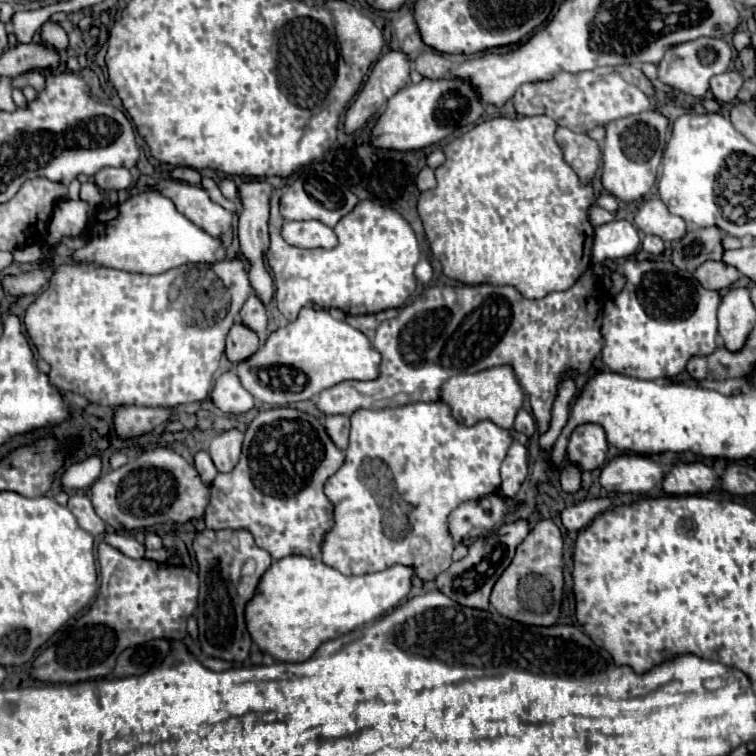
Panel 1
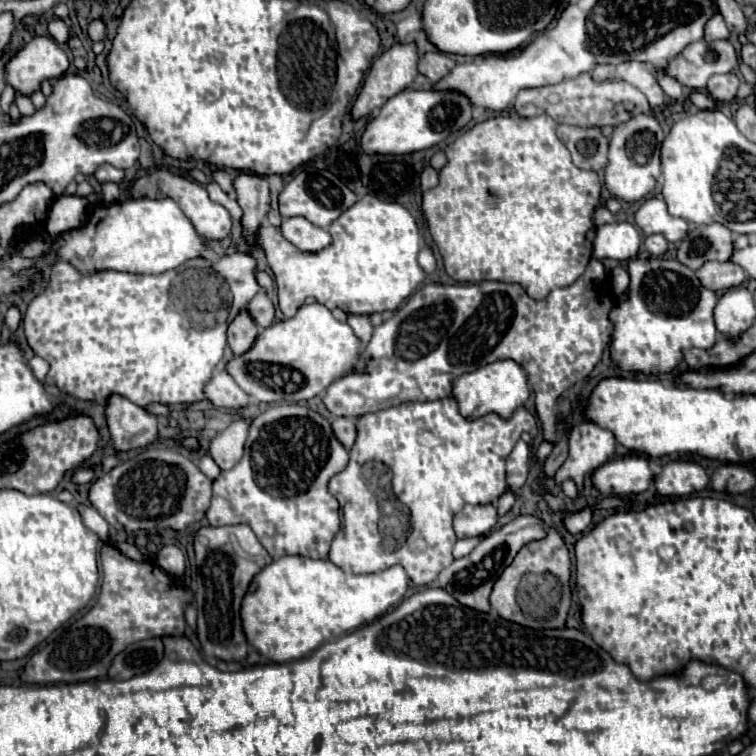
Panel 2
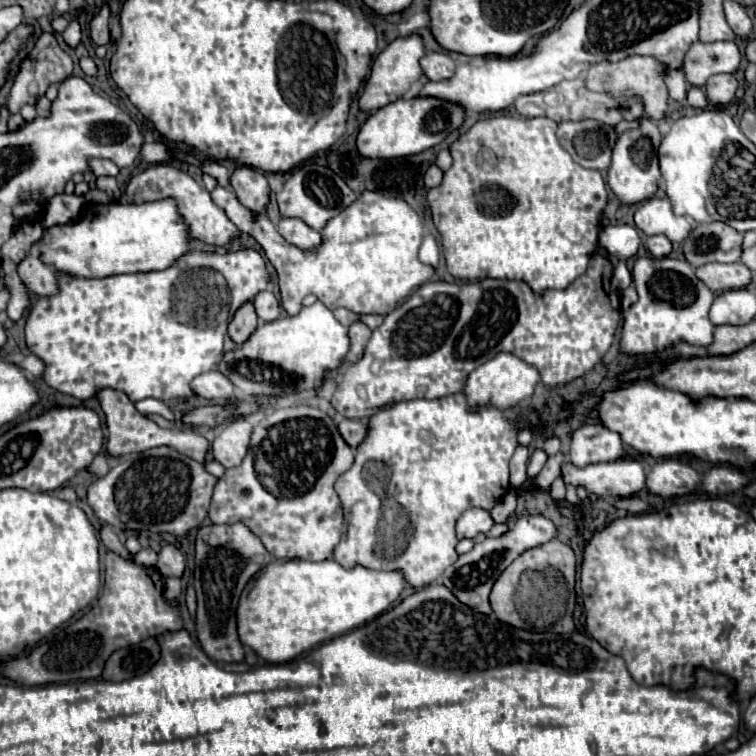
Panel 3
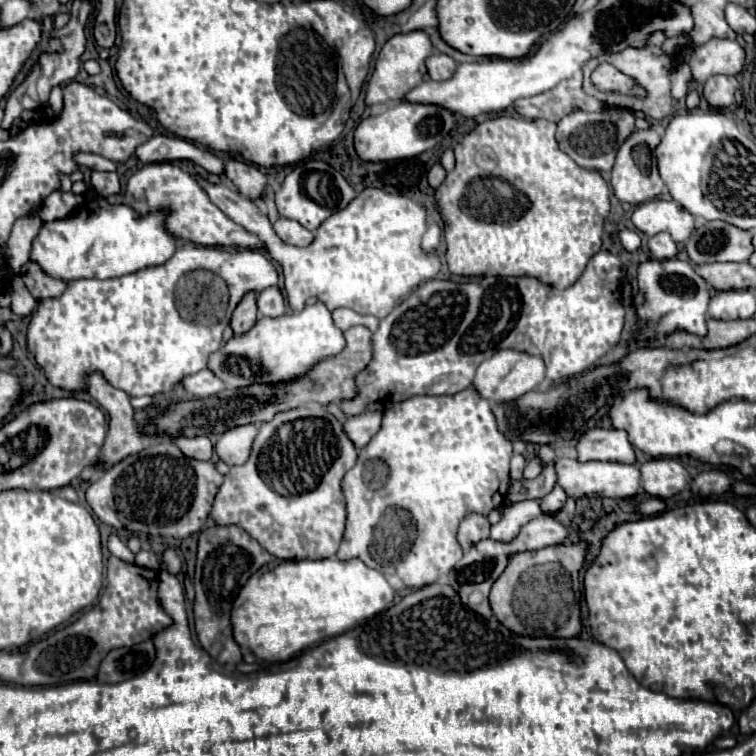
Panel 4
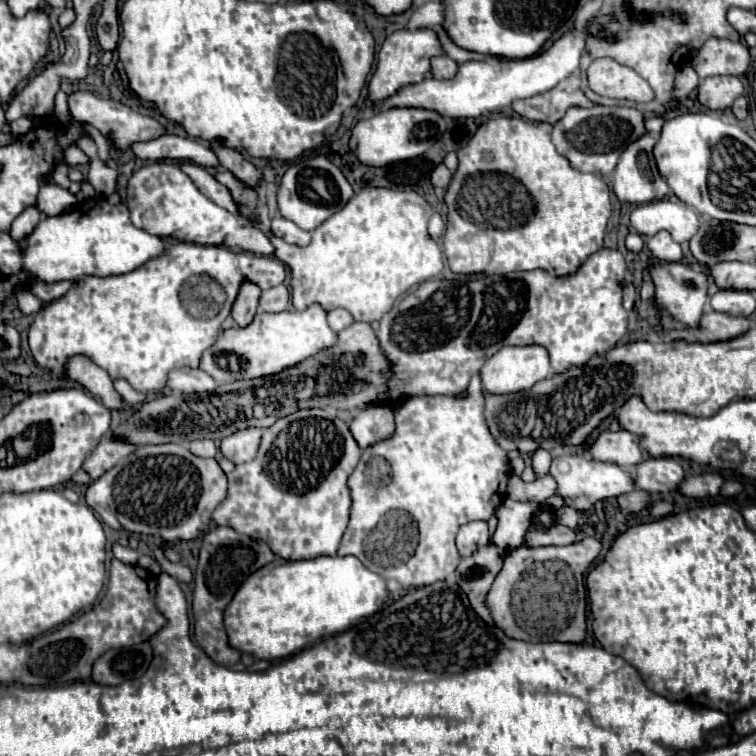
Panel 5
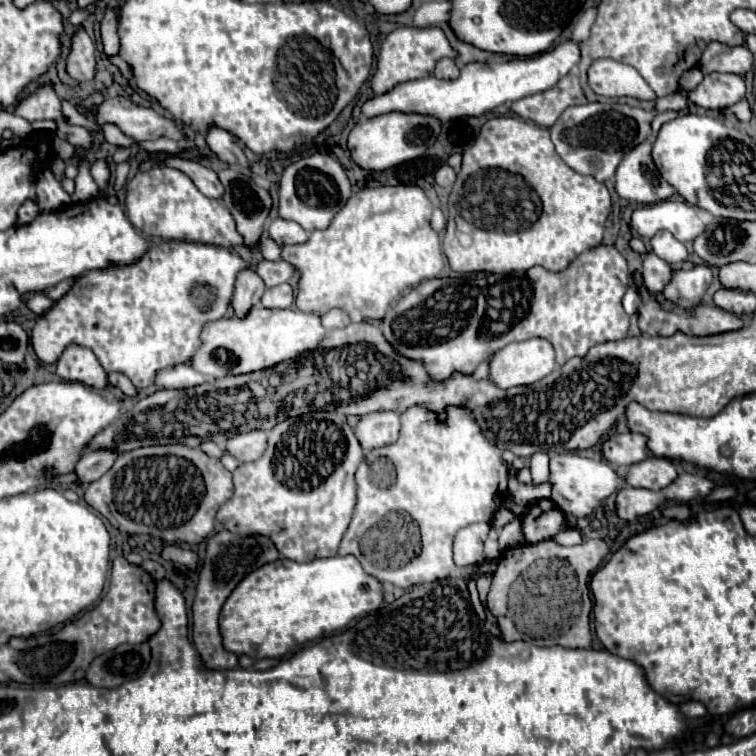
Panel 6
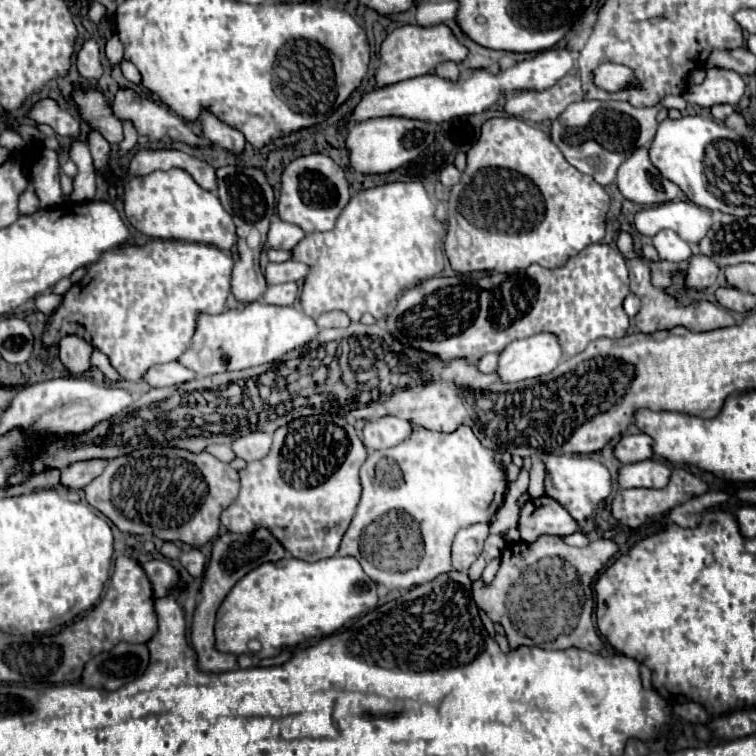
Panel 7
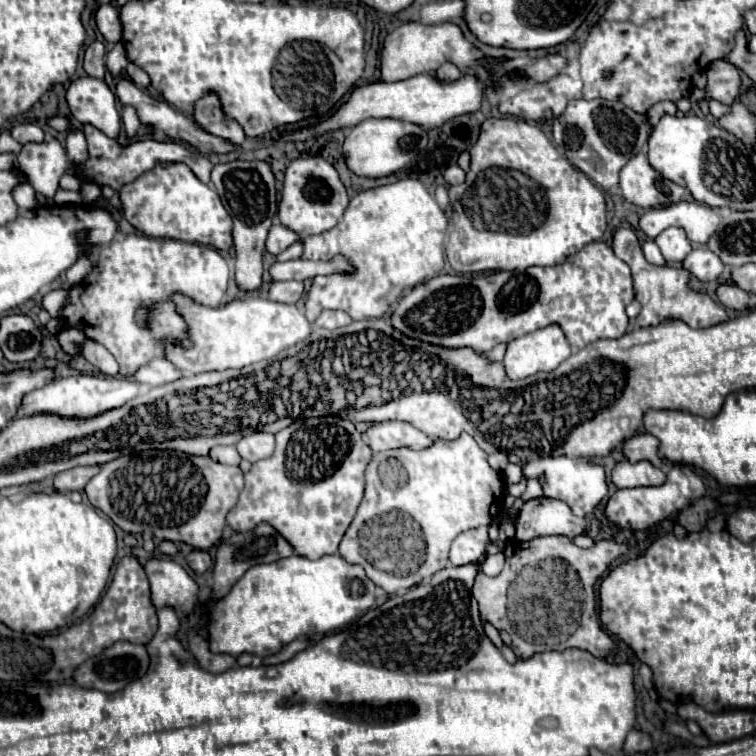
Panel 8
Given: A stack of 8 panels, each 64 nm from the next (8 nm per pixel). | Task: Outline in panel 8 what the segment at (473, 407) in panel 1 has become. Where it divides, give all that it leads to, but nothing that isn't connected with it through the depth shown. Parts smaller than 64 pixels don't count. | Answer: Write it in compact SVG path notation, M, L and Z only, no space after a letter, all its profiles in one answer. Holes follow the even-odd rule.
M554 324L512 340L502 364L510 380L520 380L536 372L552 372L570 354L564 332Z

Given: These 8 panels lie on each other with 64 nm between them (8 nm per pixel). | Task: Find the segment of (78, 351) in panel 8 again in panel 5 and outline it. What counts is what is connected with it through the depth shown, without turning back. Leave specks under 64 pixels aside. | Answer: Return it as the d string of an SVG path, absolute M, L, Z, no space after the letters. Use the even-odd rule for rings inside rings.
M76 356L68 362L66 366L66 376L80 386L84 386L92 396L98 396L106 408L110 410L122 410L124 408L124 398L118 394L114 388L112 378L96 366L92 360L84 356Z

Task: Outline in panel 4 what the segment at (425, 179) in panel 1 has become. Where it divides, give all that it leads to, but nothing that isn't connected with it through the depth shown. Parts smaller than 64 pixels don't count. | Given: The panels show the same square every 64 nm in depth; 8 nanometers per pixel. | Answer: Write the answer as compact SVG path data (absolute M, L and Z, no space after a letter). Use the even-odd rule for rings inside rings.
M434 164L434 166L430 168L430 172L428 172L428 184L430 184L432 188L438 188L438 186L442 184L444 176L446 176L444 168L442 168L440 164Z

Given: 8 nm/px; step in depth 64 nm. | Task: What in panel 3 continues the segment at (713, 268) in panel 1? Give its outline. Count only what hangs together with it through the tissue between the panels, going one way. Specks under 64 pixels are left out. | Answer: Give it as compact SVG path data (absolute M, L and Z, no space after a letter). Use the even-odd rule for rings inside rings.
M742 262L732 264L704 264L696 268L696 276L712 290L712 292L724 292L732 288L744 288L752 272Z

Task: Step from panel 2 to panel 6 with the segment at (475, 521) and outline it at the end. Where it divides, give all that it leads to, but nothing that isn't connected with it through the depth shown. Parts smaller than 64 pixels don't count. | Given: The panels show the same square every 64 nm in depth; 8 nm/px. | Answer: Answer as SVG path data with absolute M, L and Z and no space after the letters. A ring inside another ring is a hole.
M486 522L470 524L462 530L458 530L458 534L454 538L454 562L458 568L476 562L482 556L482 548L484 548L488 530L490 530L490 526Z

